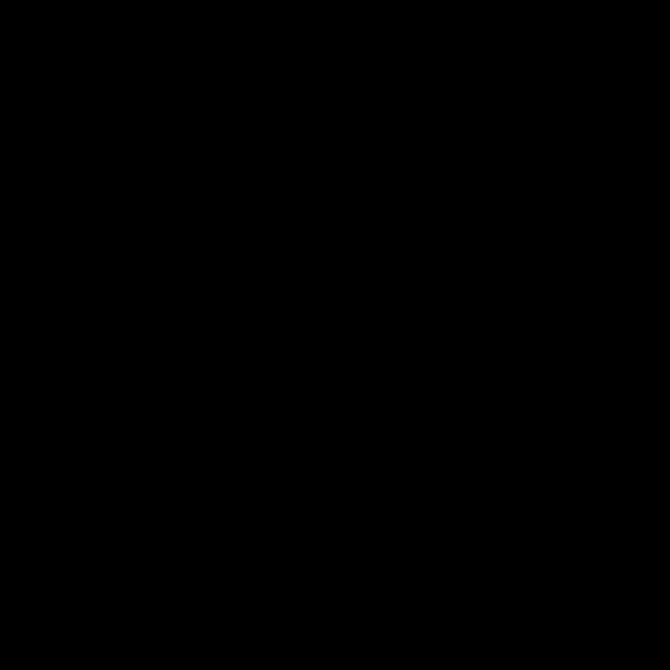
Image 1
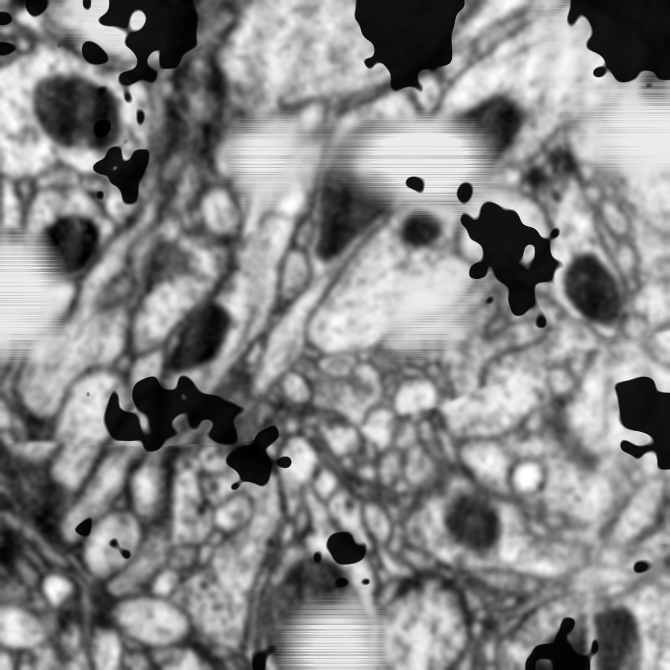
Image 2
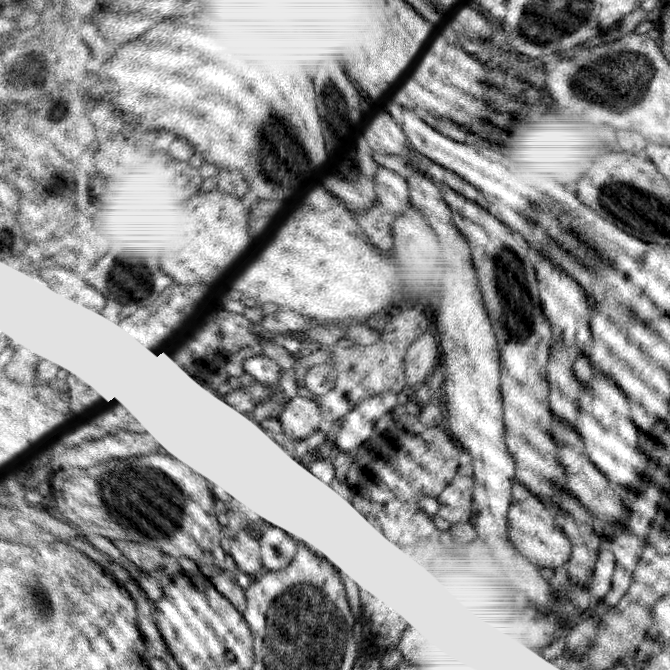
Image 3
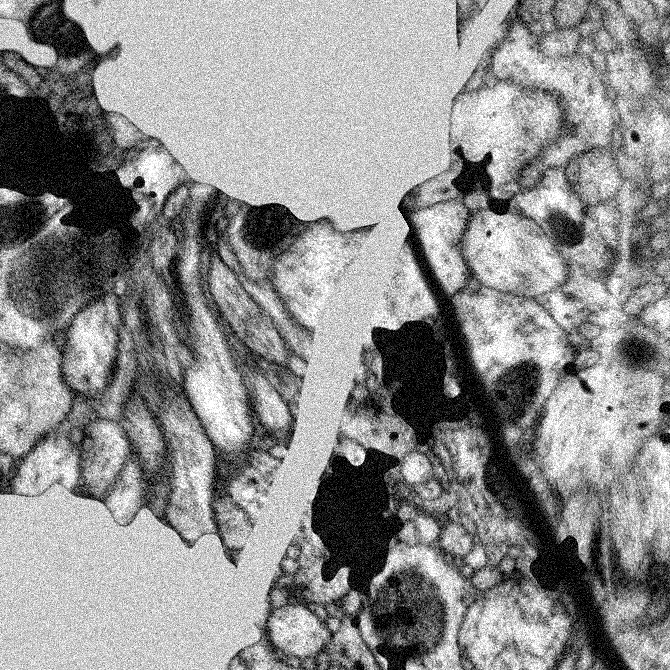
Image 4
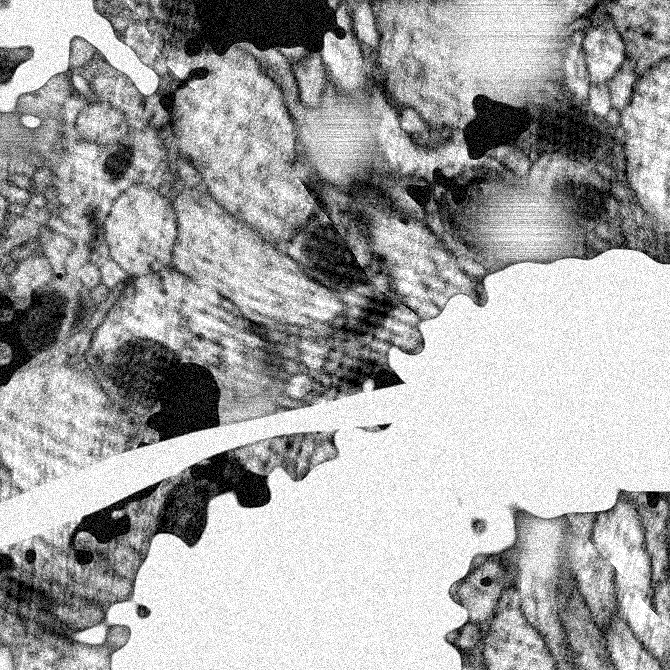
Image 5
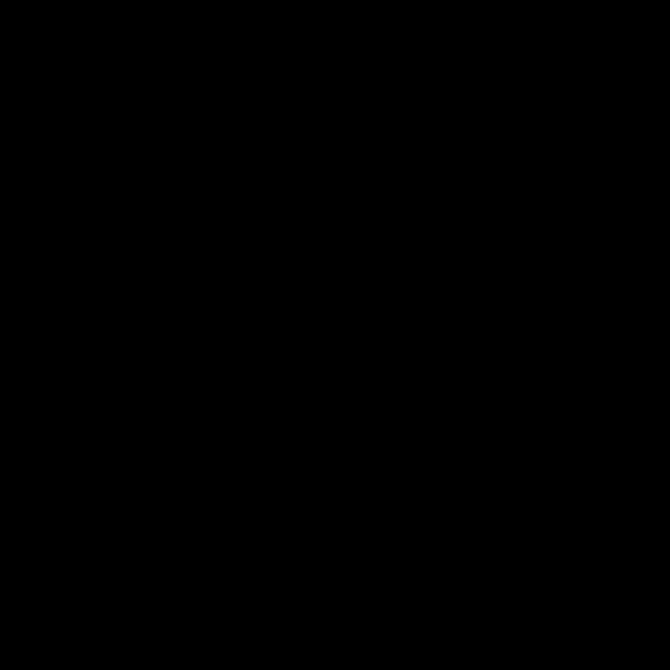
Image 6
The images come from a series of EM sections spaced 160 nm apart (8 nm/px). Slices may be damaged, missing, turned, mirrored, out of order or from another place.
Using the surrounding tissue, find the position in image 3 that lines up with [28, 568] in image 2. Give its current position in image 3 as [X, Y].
[629, 552]

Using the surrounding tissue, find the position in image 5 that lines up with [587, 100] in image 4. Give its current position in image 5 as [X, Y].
[101, 71]

